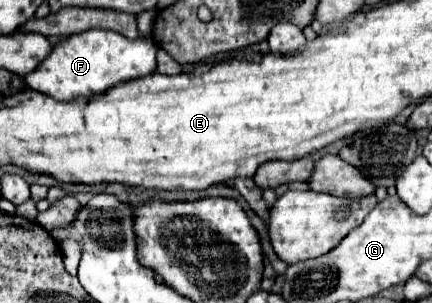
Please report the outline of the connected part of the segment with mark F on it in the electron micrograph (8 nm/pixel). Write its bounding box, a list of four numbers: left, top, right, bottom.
[25,29,155,101]

